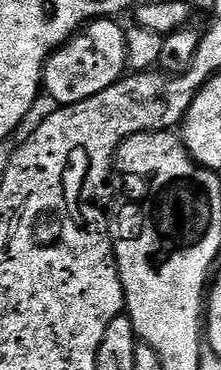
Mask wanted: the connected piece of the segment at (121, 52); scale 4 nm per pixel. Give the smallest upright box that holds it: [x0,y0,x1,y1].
[42,18,129,107]

